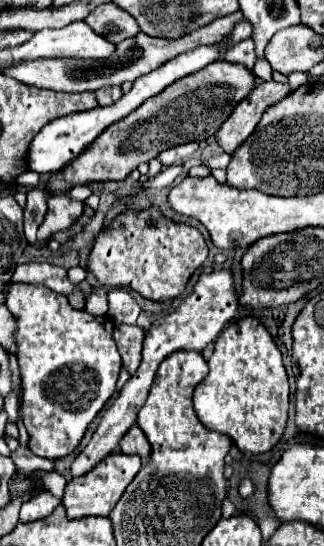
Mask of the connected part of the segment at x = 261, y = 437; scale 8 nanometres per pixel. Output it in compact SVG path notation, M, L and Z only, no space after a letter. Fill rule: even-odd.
M246 316L226 326L214 342L208 368L208 376L194 390L194 410L200 422L208 430L230 436L240 452L272 450L286 428L290 388L282 354L262 320Z

